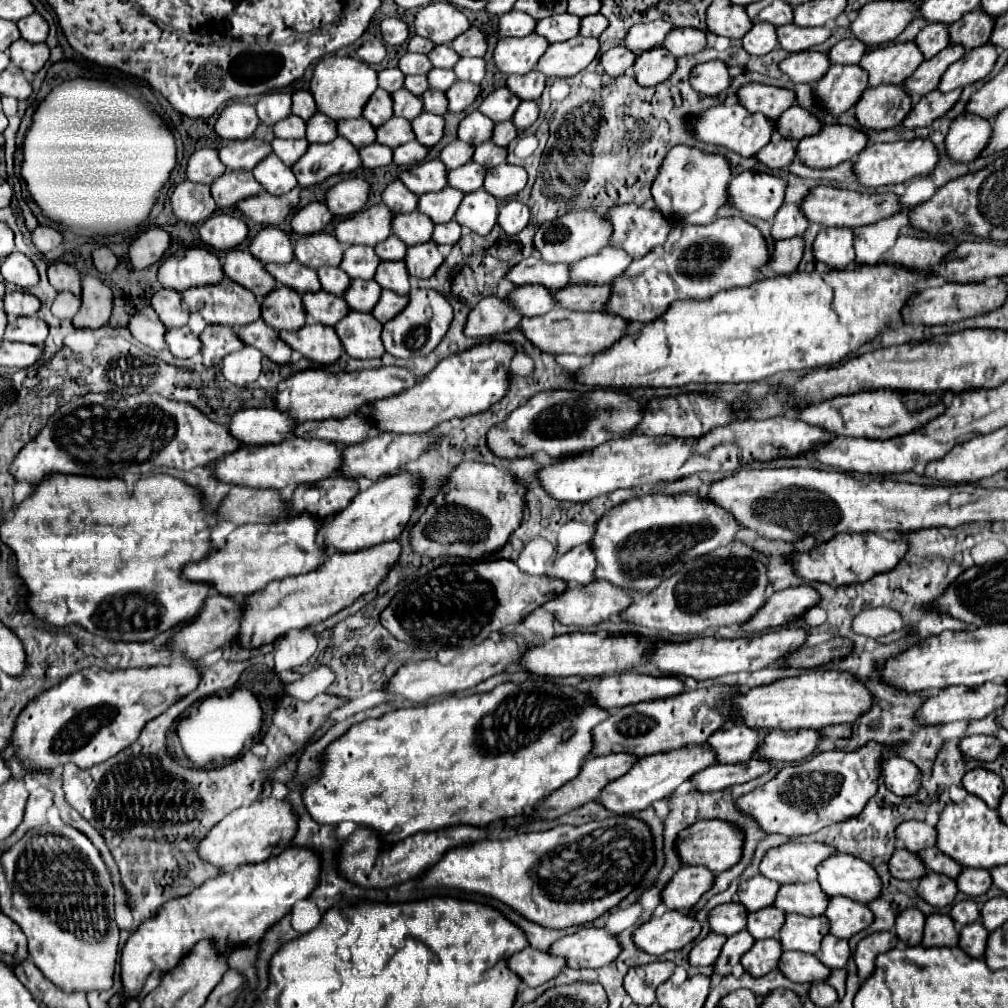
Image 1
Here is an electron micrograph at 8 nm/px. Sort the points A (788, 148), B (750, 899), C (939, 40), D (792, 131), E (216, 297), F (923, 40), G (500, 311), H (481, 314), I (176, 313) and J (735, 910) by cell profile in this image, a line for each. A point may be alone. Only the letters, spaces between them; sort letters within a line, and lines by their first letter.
A
B
C F
D
E
G H
I
J

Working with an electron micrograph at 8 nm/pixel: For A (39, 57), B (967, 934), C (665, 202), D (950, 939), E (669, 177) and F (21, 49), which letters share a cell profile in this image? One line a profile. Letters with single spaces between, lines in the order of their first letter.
A F
B
C E
D

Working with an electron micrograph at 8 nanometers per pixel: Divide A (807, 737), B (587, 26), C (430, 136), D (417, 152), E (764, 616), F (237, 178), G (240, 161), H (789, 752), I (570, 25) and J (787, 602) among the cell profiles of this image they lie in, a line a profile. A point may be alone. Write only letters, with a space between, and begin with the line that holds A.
A H
B
C
D
E J
F
G
I

